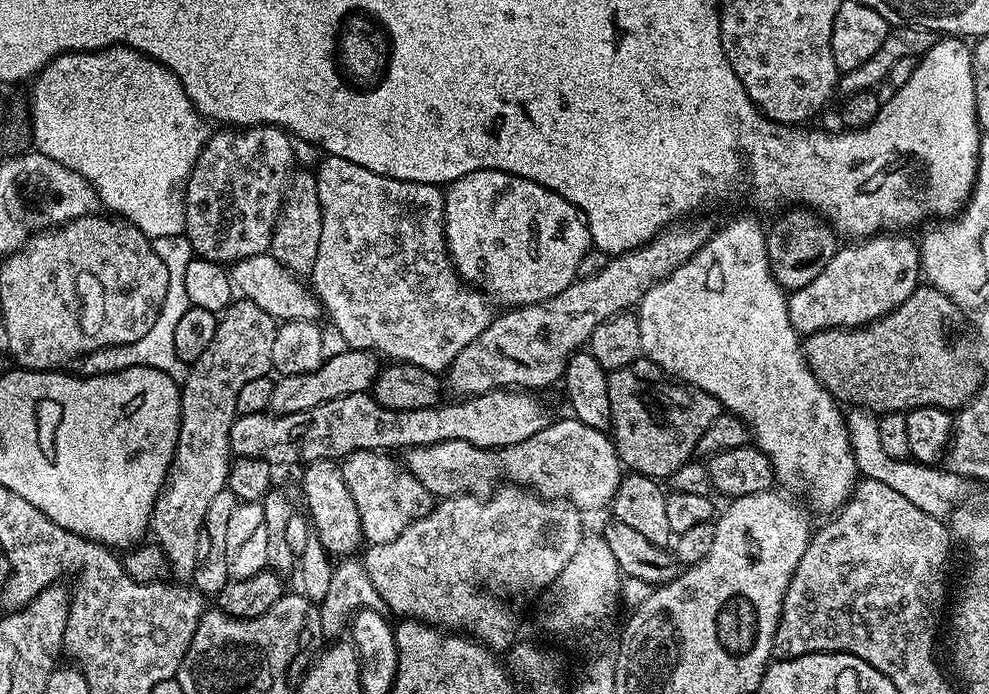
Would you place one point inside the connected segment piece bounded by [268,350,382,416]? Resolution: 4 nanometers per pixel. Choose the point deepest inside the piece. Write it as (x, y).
(352, 372)

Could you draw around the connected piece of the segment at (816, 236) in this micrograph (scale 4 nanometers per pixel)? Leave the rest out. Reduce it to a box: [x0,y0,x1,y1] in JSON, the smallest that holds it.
[766,206,838,294]

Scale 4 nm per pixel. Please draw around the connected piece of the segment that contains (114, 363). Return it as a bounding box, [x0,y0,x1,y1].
[78,235,194,382]

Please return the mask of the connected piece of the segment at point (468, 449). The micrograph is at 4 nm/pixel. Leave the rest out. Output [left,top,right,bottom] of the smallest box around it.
[403,416,624,512]

